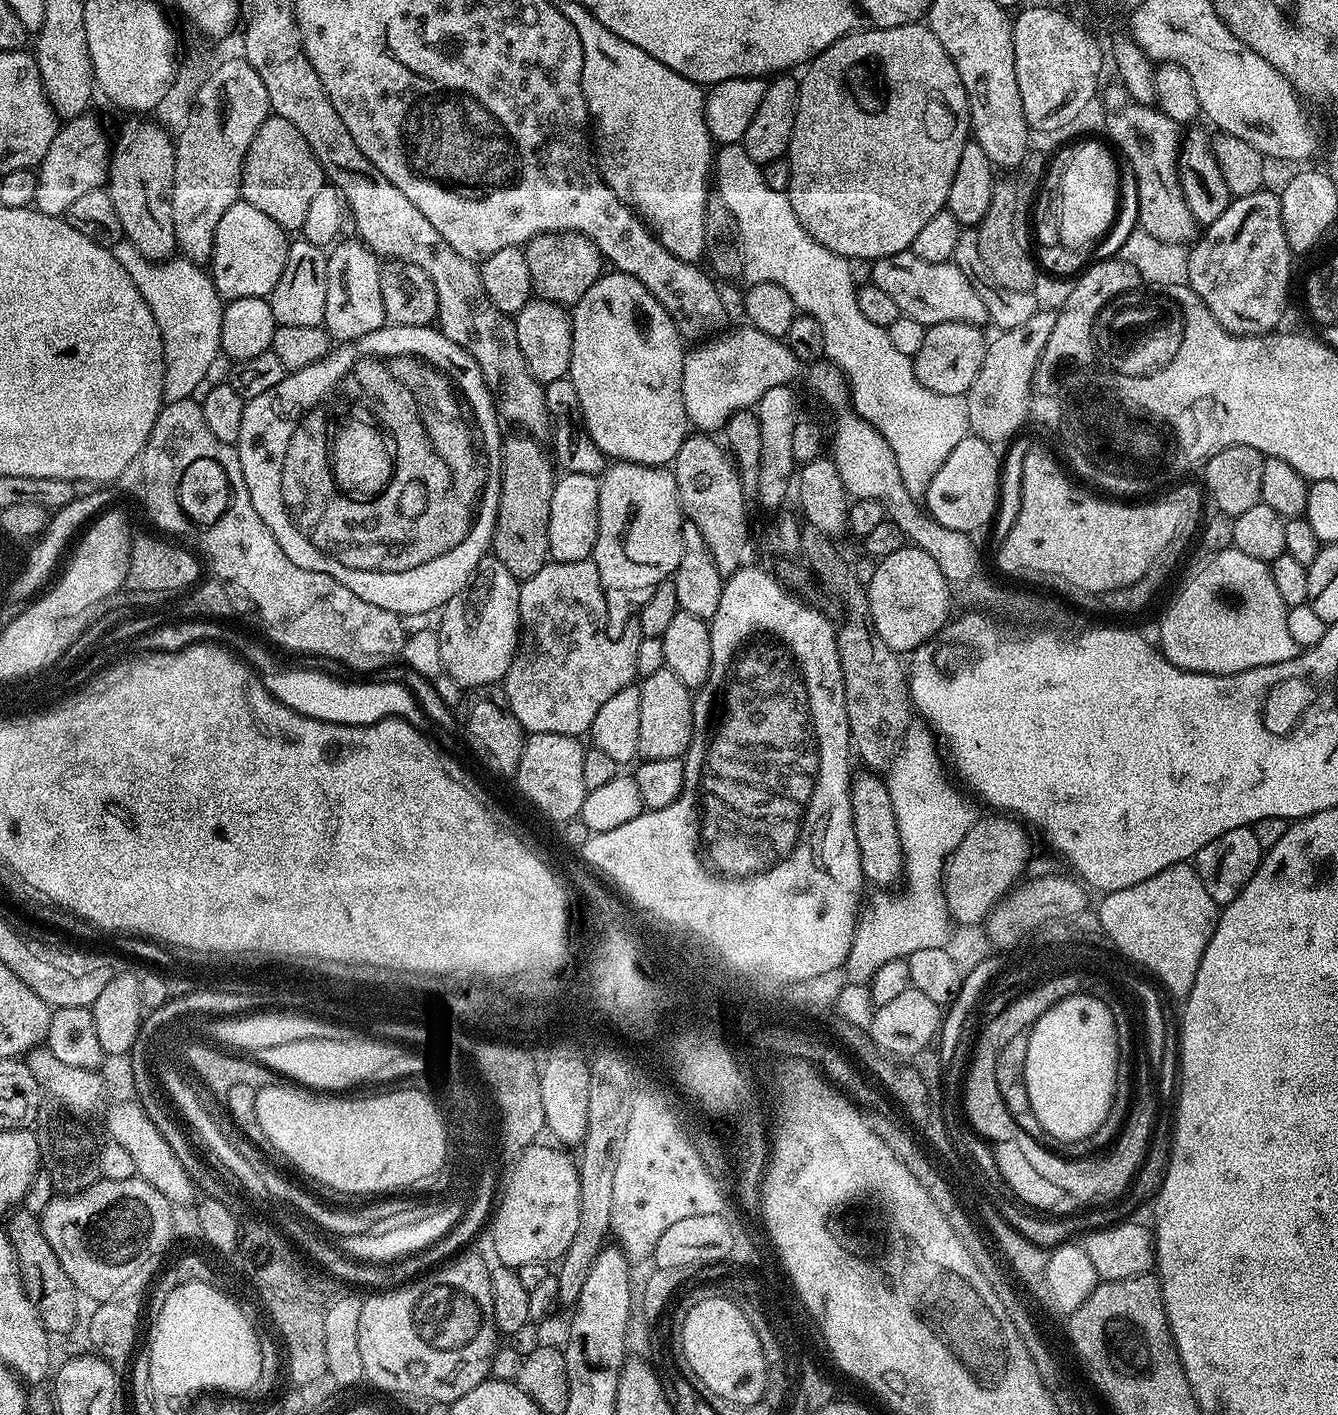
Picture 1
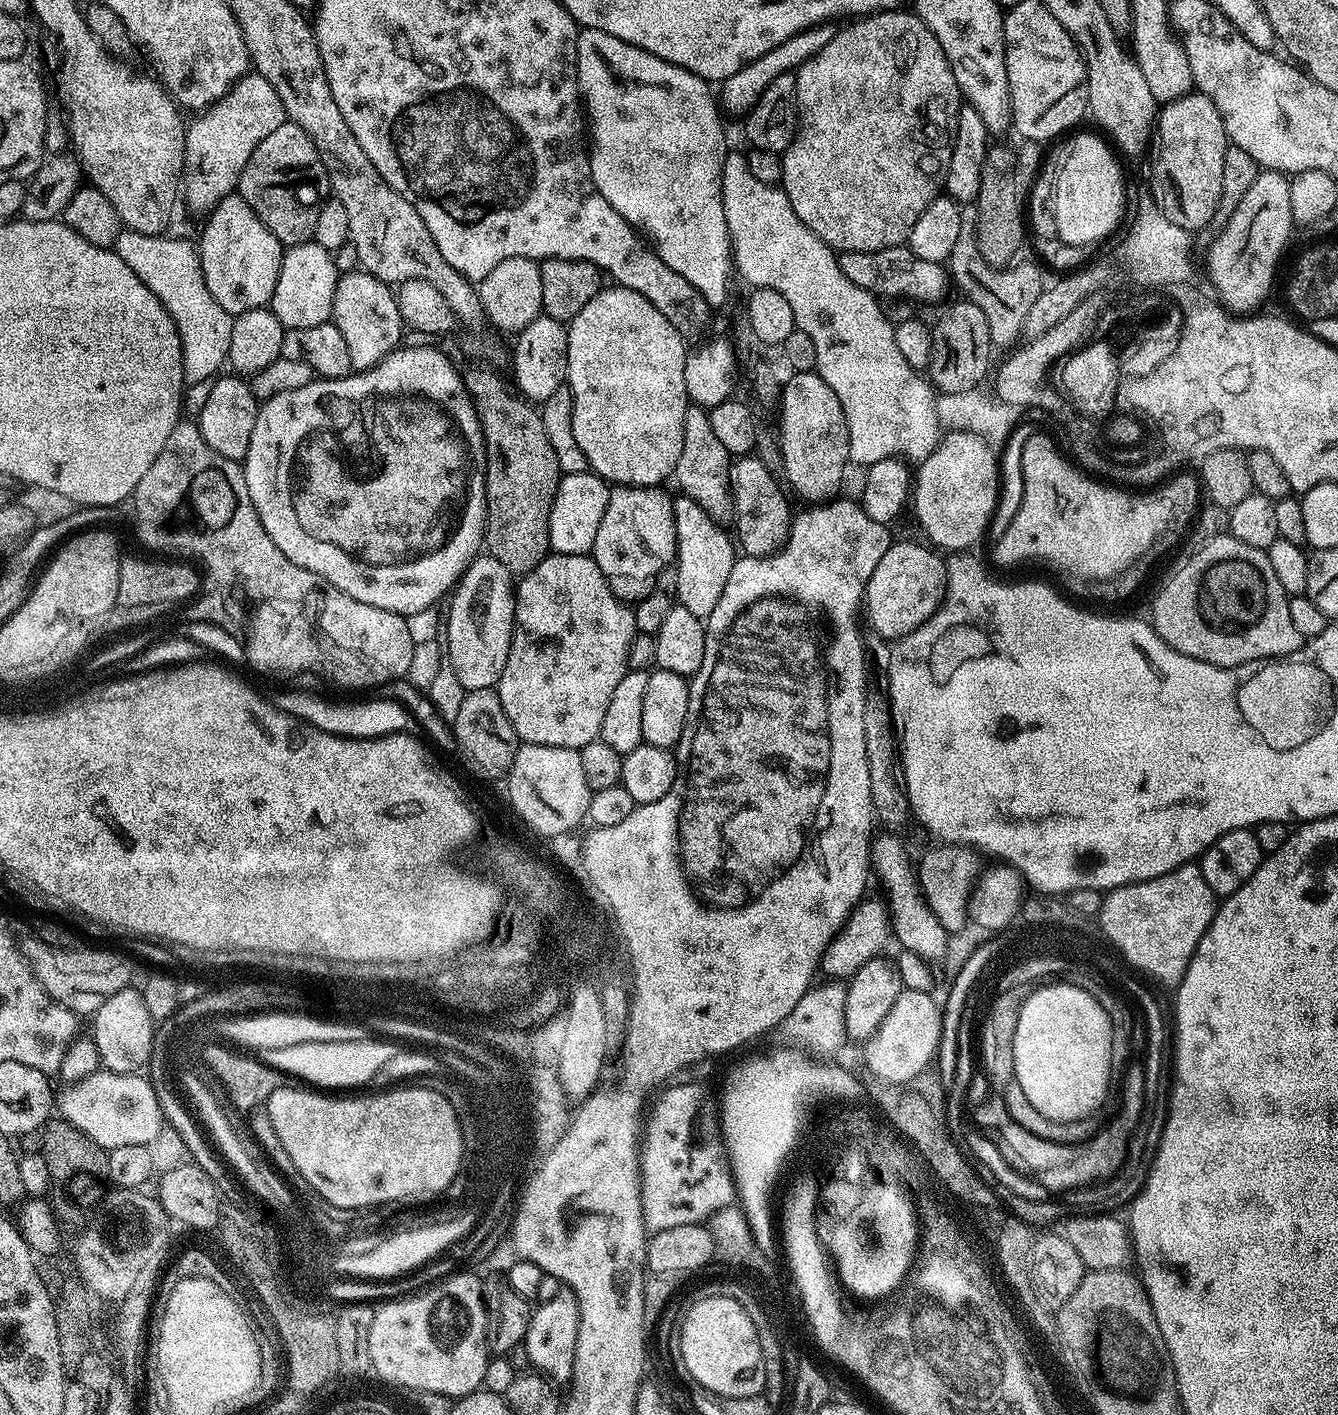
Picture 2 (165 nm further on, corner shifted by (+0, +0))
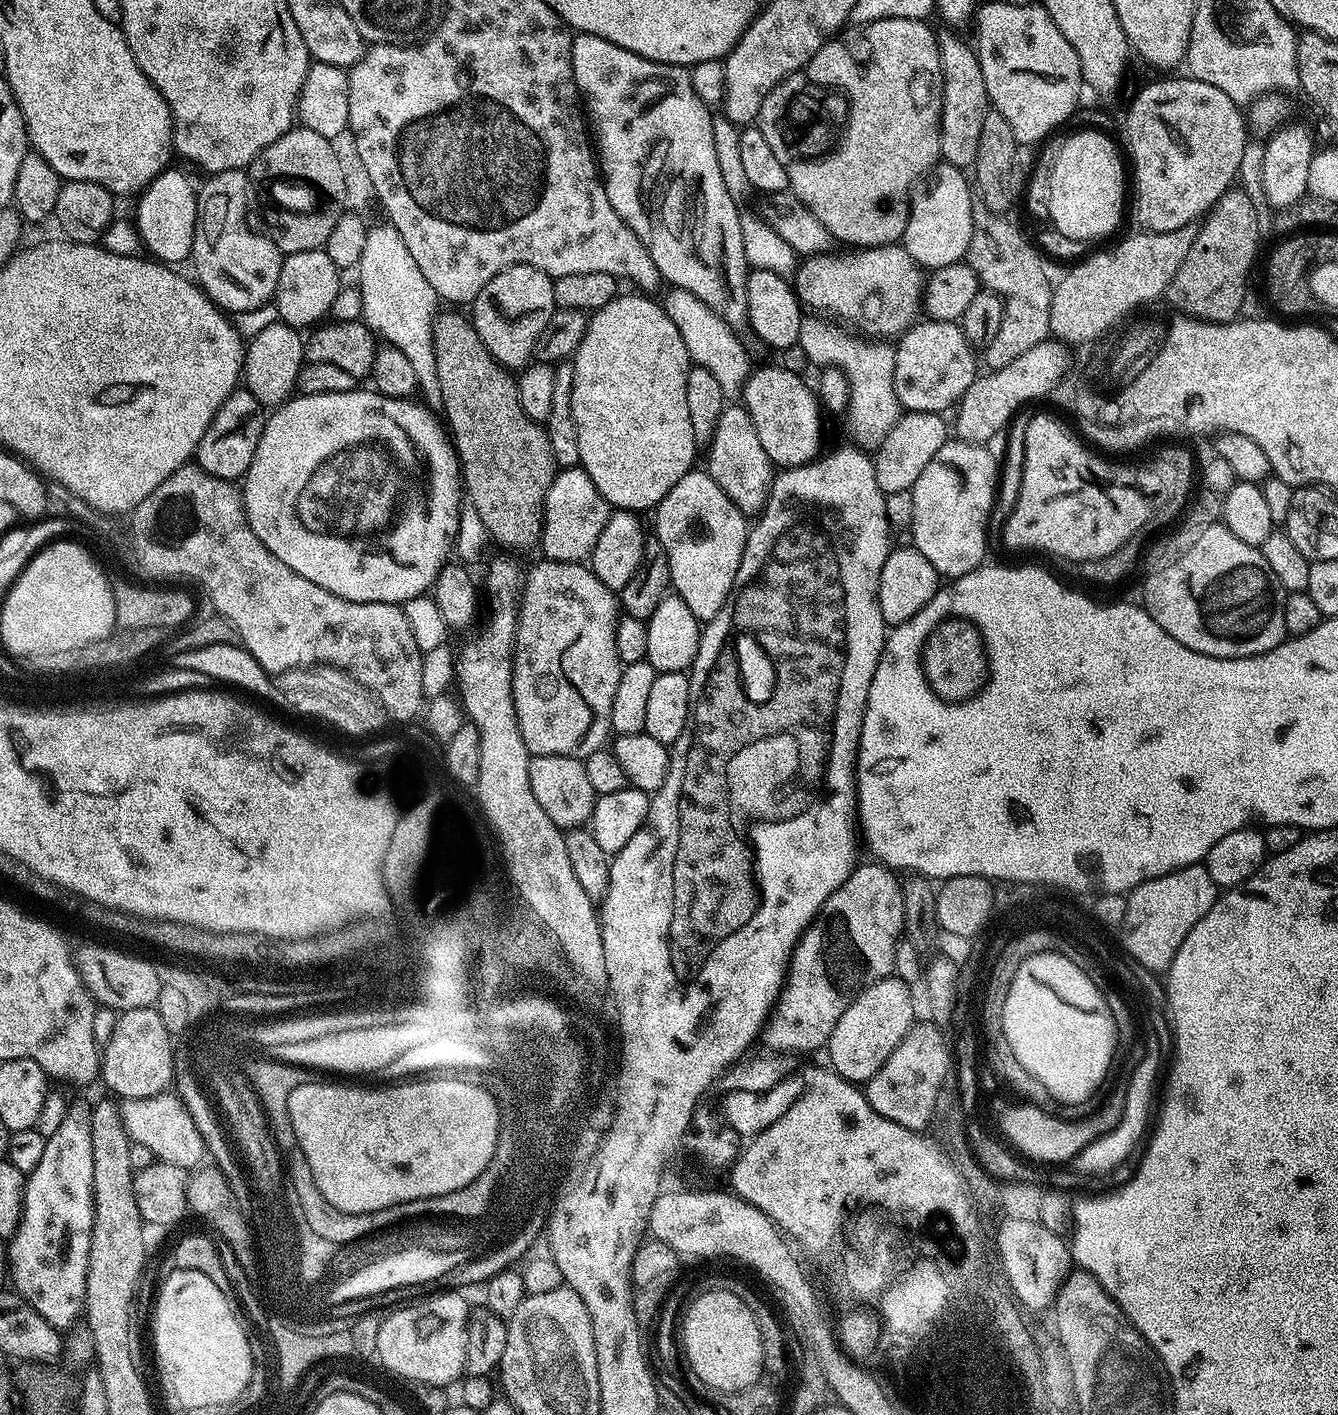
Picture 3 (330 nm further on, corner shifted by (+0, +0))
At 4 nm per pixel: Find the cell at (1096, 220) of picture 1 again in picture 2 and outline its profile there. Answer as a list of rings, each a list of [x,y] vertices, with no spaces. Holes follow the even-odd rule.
[[[1079,132],[1069,142],[1068,153],[1065,154],[1060,168],[1055,169],[1054,232],[1062,242],[1095,246],[1119,226],[1120,219],[1124,216],[1126,178],[1116,161],[1117,153],[1113,145],[1103,135],[1091,136],[1088,132]]]

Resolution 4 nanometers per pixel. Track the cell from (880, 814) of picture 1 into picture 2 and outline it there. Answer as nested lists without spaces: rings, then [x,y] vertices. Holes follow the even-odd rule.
[[[894,834],[877,835],[872,842],[870,864],[886,884],[888,896],[887,905],[890,911],[890,932],[901,945],[903,951],[918,954],[918,958],[925,962],[942,962],[947,957],[947,940],[949,932],[944,929],[942,922],[930,910],[924,901],[924,894],[920,891],[917,869],[908,861],[908,852]]]

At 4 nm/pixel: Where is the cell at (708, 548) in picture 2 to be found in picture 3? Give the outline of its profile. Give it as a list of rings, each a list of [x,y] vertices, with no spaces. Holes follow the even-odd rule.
[[[693,470],[678,478],[670,486],[670,494],[656,505],[654,515],[654,535],[662,542],[666,558],[670,558],[671,591],[690,606],[690,614],[696,620],[712,620],[734,586],[742,550],[746,550],[749,517],[730,502],[722,486],[704,470]]]

